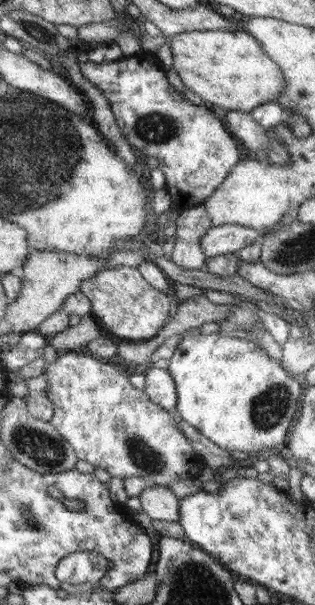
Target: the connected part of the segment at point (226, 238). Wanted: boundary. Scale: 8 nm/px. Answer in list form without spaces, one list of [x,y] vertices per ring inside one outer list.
[[[221,225],[209,228],[201,237],[201,250],[209,258],[239,253],[246,246],[255,243],[263,233],[241,225]]]

